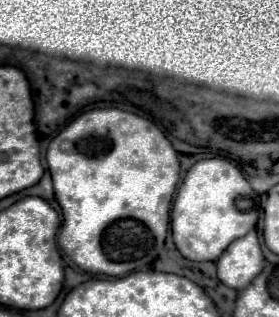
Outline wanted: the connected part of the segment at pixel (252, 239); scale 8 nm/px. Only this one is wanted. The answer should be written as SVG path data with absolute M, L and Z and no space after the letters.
M249 231L225 249L217 259L217 277L231 289L245 289L263 269L263 253L257 231Z

